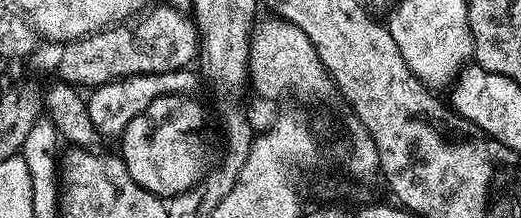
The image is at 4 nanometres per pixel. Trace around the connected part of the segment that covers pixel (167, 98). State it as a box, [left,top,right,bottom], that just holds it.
[118,94,204,197]

